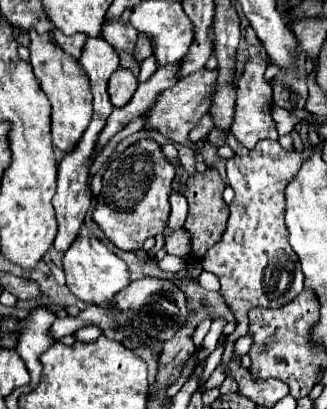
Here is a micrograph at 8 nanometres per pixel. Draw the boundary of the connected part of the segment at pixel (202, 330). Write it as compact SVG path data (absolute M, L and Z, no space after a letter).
M208 318L208 320L203 320L196 328L194 334L192 335L192 340L196 349L200 348L204 337L212 325L212 322L213 318Z

